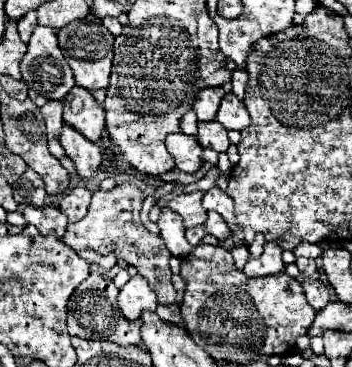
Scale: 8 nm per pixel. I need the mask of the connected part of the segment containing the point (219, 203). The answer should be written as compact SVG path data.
M208 189L206 193L204 193L204 199L202 199L202 207L206 209L206 211L216 211L216 213L220 213L224 219L226 219L226 223L228 223L228 227L232 229L232 233L238 237L238 239L242 239L242 233L238 233L238 225L236 225L236 221L234 221L234 203L232 203L232 199L230 199L230 195L226 195L222 189Z

